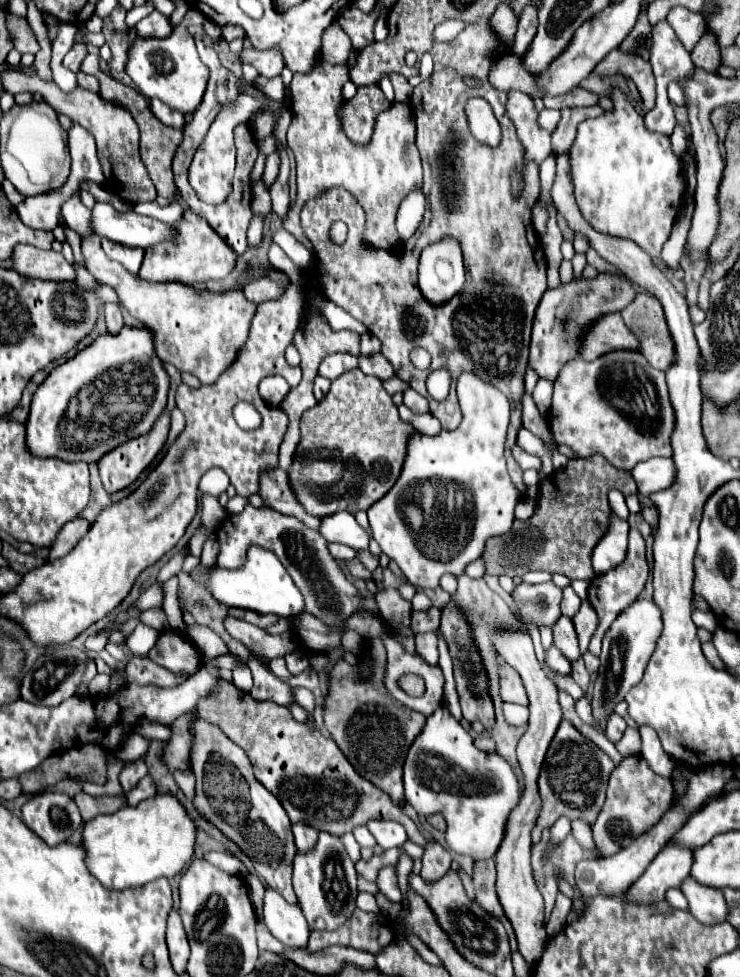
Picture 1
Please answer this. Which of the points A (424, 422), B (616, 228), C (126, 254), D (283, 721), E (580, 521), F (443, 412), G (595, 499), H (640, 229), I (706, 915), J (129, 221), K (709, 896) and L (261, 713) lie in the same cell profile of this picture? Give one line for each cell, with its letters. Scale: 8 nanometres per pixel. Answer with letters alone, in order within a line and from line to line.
A
B H
C
D L
E G
F
I K
J

